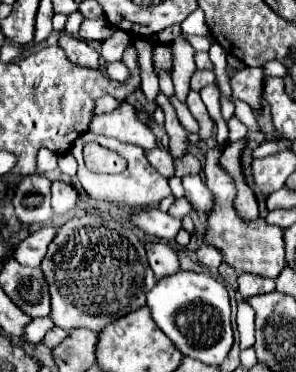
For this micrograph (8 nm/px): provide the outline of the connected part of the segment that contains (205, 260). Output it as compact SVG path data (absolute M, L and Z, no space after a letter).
M202 246L200 250L196 250L196 258L198 258L198 262L202 266L212 268L212 270L216 270L220 266L220 262L222 262L222 254L212 246Z

